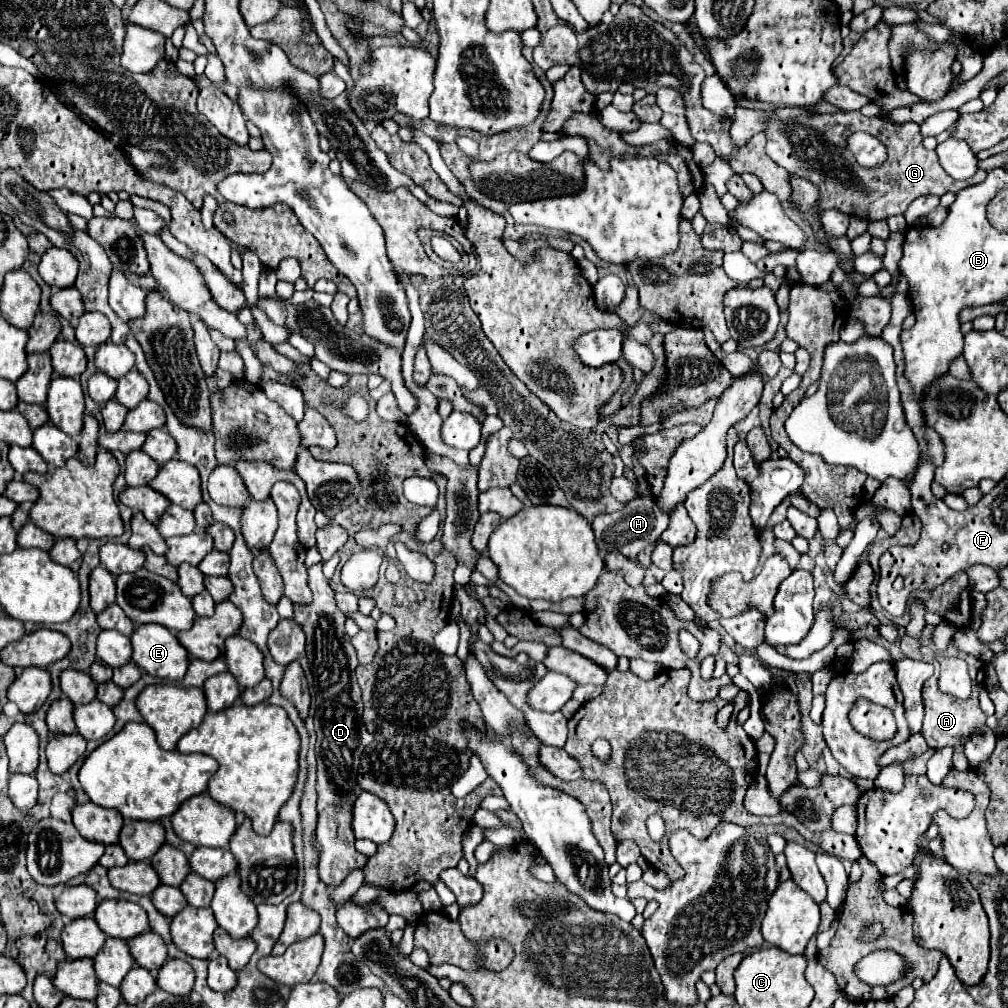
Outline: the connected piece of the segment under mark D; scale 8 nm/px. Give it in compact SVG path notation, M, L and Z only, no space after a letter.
M321 564L309 568L309 588L313 600L309 604L295 604L295 622L307 636L307 660L315 678L315 732L317 732L317 840L321 848L319 876L327 886L339 886L351 870L363 868L367 858L355 850L355 836L351 830L353 802L357 788L357 768L361 752L373 742L373 736L363 724L361 690L355 678L357 654L345 634L345 614L335 604L335 592L325 578Z

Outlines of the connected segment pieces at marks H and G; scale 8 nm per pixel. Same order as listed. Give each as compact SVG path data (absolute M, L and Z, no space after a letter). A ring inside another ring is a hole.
M639 496L631 500L629 504L625 504L625 508L621 512L599 514L591 522L591 528L595 532L595 542L599 546L599 552L601 554L621 552L627 558L635 558L645 546L655 544L659 540L661 532L667 526L669 526L669 516L667 516L667 512L661 512L661 508L657 508L655 499L652 496Z
M833 112L833 114L811 114L811 116L797 116L791 118L791 124L779 120L777 116L771 116L767 120L767 128L765 128L765 136L767 136L767 156L777 162L779 166L783 166L789 174L793 176L803 176L807 180L811 180L813 184L817 184L821 188L821 200L819 200L819 208L821 210L841 210L845 214L855 214L857 218L863 218L867 222L875 222L875 220L883 220L895 214L903 214L907 210L907 206L925 194L935 194L935 196L943 196L945 192L959 192L967 186L973 186L985 180L985 170L977 170L977 174L969 180L955 180L951 178L939 164L937 152L935 150L927 150L921 144L921 132L919 132L919 124L915 122L907 122L899 128L895 128L891 122L885 122L881 118L867 118L861 112ZM863 130L875 138L879 138L885 148L887 148L887 160L881 166L875 168L861 168L853 154L847 150L847 138L857 132Z

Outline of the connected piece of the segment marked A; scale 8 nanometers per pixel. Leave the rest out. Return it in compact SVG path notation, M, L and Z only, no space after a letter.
M965 656L967 664L969 664L969 676L973 680L973 692L967 700L957 700L953 696L947 696L943 694L938 688L938 677L940 674L940 665L936 659L932 661L933 665L937 665L937 671L930 677L923 685L922 698L923 706L925 706L925 720L923 720L923 728L921 728L921 734L925 736L925 742L931 746L931 748L943 748L943 746L953 746L955 750L961 750L961 744L963 740L981 724L985 724L985 714L983 710L979 708L979 690L981 690L981 684L983 684L983 678L985 678L985 664L979 660L979 658L973 658L973 656Z

